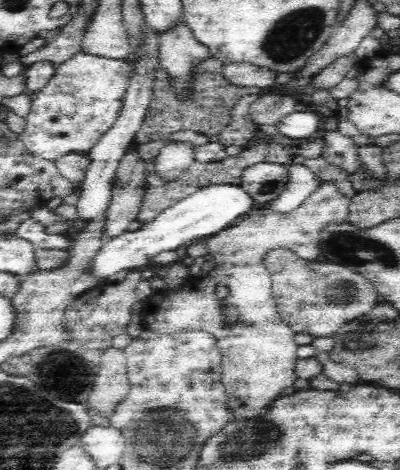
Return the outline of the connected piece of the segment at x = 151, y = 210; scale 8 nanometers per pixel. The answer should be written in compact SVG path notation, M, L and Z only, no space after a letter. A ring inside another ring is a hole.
M262 143L262 145L252 145L252 147L244 149L236 157L224 157L222 161L216 161L216 163L198 163L198 161L194 161L188 167L188 171L180 179L176 179L172 183L164 183L158 177L154 177L152 173L148 173L146 175L146 189L144 189L142 207L140 207L140 213L138 213L138 221L142 221L144 225L152 223L162 211L166 211L168 207L180 203L182 199L190 197L192 193L202 191L204 187L210 187L210 185L240 185L244 169L254 165L254 163L262 163L262 161L268 161L268 163L290 163L292 161L292 149L288 149L284 145L278 145L278 143Z

